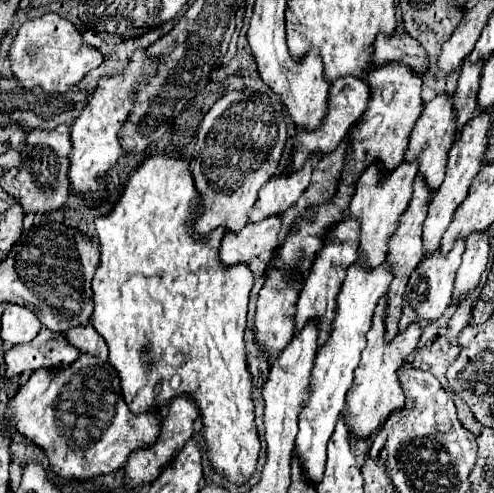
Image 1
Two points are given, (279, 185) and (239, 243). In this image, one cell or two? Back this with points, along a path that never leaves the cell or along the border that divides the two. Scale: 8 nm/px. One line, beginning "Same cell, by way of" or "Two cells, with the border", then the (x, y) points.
Two cells, with the border (248, 223), (260, 223), (262, 220), (268, 219), (270, 216), (281, 216)

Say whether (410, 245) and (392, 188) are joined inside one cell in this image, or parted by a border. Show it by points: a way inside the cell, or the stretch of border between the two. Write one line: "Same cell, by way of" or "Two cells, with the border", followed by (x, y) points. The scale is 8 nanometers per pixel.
Two cells, with the border (385, 257), (389, 237), (392, 237), (393, 231), (396, 231), (397, 221), (408, 207), (408, 202), (412, 199), (413, 185), (415, 177), (417, 177)

